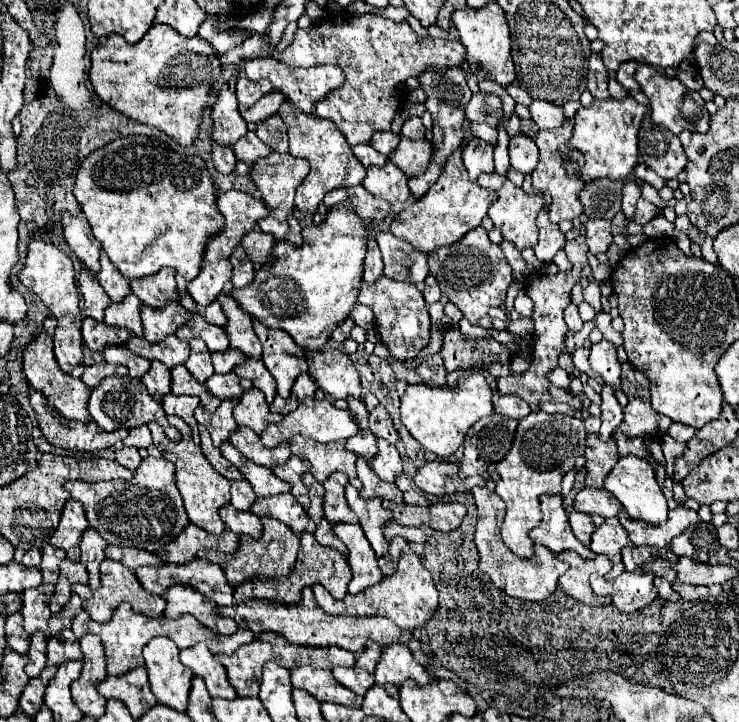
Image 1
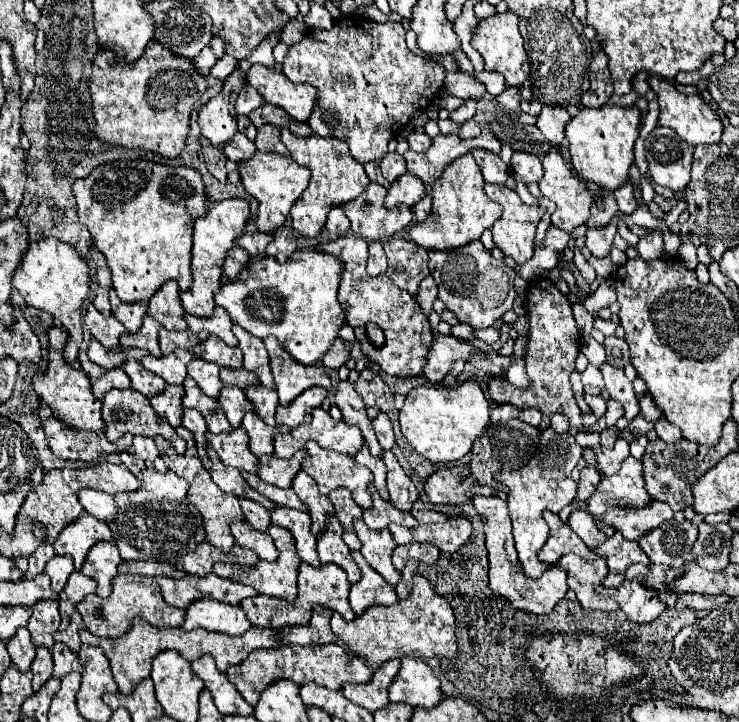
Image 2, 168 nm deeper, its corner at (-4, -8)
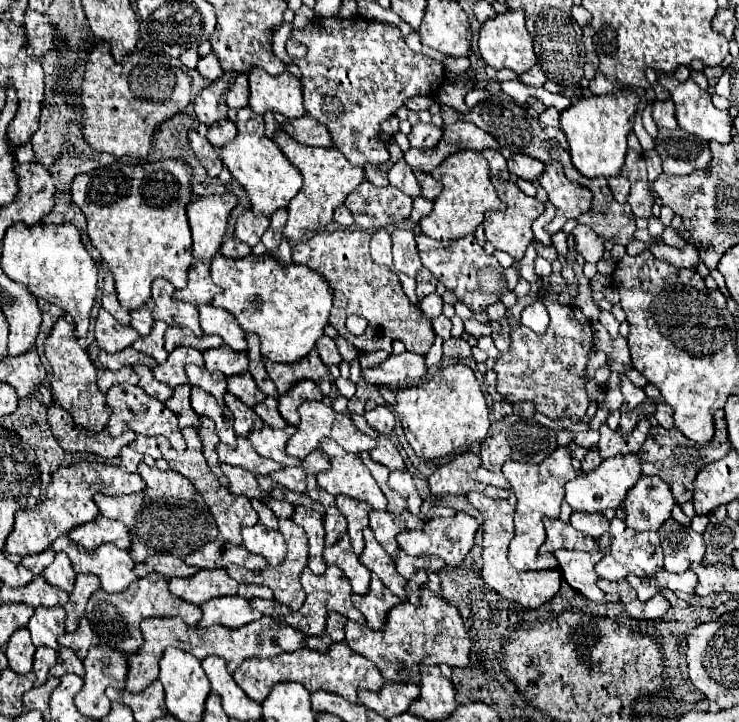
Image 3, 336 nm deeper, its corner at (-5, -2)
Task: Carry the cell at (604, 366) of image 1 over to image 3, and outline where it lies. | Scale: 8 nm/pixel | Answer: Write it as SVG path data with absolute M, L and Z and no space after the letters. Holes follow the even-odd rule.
M620 374L620 390L624 394L624 404L620 408L622 414L628 414L630 410L634 410L636 406L640 406L646 400L644 390L638 388L638 386L634 386L626 374Z

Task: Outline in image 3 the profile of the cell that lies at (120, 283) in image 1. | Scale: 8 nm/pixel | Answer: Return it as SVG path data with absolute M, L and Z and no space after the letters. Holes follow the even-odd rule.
M150 298L142 308L138 310L132 310L132 320L130 320L130 326L134 330L138 330L140 336L146 336L150 330L152 330L152 324L154 324L154 318L152 318L152 310L154 310L154 300Z

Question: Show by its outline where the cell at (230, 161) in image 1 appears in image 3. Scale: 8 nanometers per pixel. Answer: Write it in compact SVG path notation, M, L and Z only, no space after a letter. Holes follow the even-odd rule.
M196 130L188 132L188 140L190 140L190 146L194 148L200 164L206 168L208 176L216 178L222 172L222 168L224 168L218 150L214 150L214 146L210 146L210 142L204 136L200 136Z

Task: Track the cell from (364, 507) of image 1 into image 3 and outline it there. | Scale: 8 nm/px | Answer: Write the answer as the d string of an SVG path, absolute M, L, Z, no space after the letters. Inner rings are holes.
M368 526L364 530L364 540L366 540L366 548L360 554L360 562L368 570L372 570L384 582L384 586L388 586L396 596L406 600L406 592L404 592L406 580L400 574L396 574L394 560L390 558L390 554L386 554L386 550L382 550L382 544L376 542L374 532Z

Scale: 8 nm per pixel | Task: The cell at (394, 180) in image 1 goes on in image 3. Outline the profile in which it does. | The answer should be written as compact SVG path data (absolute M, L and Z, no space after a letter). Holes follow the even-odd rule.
M418 172L418 174L414 174L414 176L416 176L416 178L418 178L418 182L420 182L422 196L426 196L428 200L434 200L434 198L440 194L442 184L440 184L440 182L436 182L430 174L426 174L426 172Z

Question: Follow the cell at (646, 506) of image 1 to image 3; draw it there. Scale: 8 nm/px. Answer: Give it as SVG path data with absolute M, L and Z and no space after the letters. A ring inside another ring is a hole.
M618 454L612 458L606 458L596 470L588 472L588 474L578 474L572 482L568 482L566 488L566 502L570 504L572 510L578 512L604 512L608 508L618 508L624 494L630 490L630 486L634 486L634 482L638 482L638 478L642 476L640 472L640 460L636 454Z

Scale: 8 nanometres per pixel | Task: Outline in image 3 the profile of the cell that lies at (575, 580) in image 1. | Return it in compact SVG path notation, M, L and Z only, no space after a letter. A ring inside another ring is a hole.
M556 550L554 552L564 580L582 596L586 596L592 602L604 604L604 602L620 602L618 594L604 594L598 586L598 574L594 566L600 562L600 552L576 552L576 550Z

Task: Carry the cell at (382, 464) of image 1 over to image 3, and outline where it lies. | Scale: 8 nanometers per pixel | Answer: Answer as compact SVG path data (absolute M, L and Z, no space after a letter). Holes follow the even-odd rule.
M392 470L390 472L390 478L388 478L388 484L392 490L396 490L406 502L408 502L408 510L416 516L422 516L420 514L420 506L422 506L422 498L414 486L414 480L412 480L412 474L408 470Z

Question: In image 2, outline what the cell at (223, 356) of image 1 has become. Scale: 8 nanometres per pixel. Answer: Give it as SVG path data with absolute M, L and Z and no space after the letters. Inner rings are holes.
M221 368L221 382L225 386L237 386L237 388L249 388L253 384L259 384L257 376L253 376L253 372L239 368L239 372L229 372L229 368Z

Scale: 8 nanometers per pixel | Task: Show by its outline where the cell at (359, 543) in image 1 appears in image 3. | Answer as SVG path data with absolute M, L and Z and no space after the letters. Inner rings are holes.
M372 578L370 590L366 594L352 594L352 602L364 614L366 624L372 630L380 630L384 624L386 612L392 606L400 604L402 600L396 594L390 594L390 590L386 590L386 586L382 586L382 582L378 582L378 578Z

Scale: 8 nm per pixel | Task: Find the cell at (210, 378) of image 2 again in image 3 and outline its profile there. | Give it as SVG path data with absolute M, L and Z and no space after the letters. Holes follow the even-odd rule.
M186 366L186 374L188 374L188 380L190 384L194 386L200 386L202 390L210 392L220 404L224 404L224 392L226 392L226 380L222 374L216 372L210 372L206 368L200 368L200 366Z

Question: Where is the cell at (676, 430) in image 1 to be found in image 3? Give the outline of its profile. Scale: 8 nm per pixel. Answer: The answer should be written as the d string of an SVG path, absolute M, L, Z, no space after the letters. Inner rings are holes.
M660 402L658 404L658 410L656 410L656 420L662 428L672 428L674 426L674 418L672 418L672 410L666 402Z

